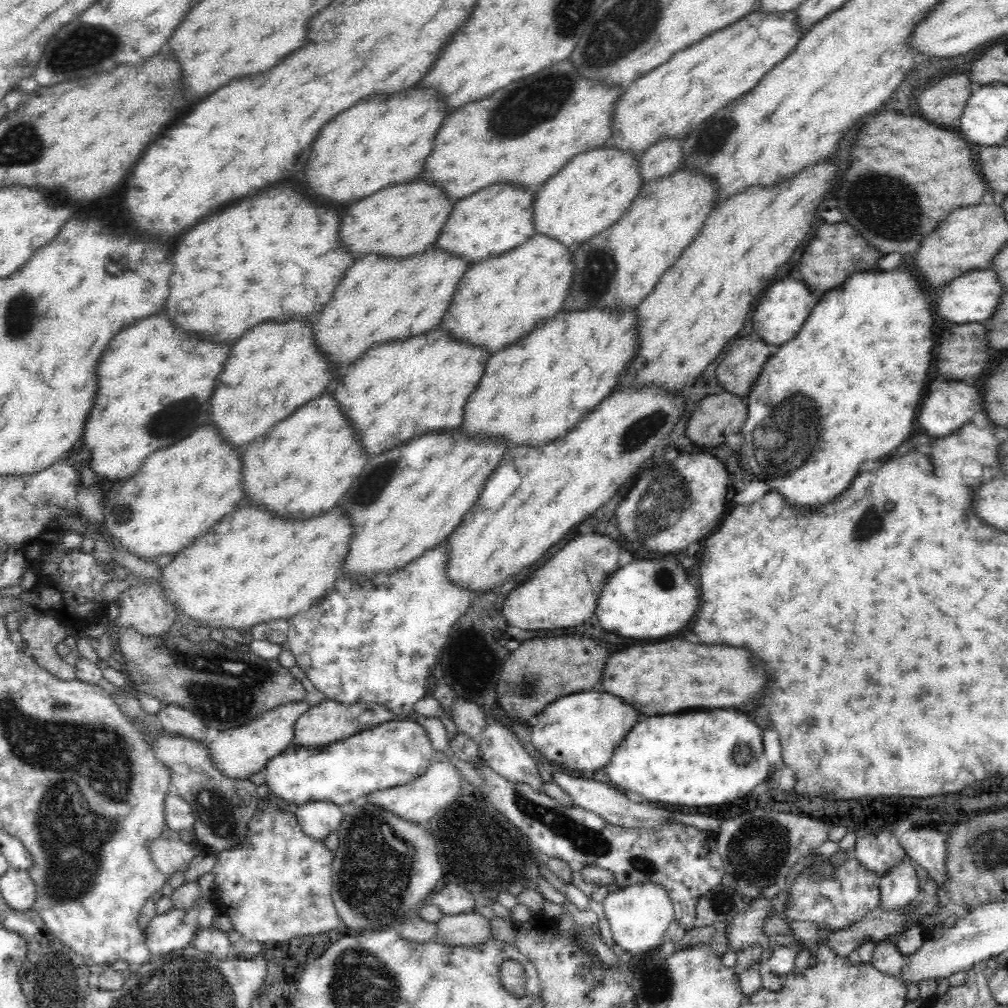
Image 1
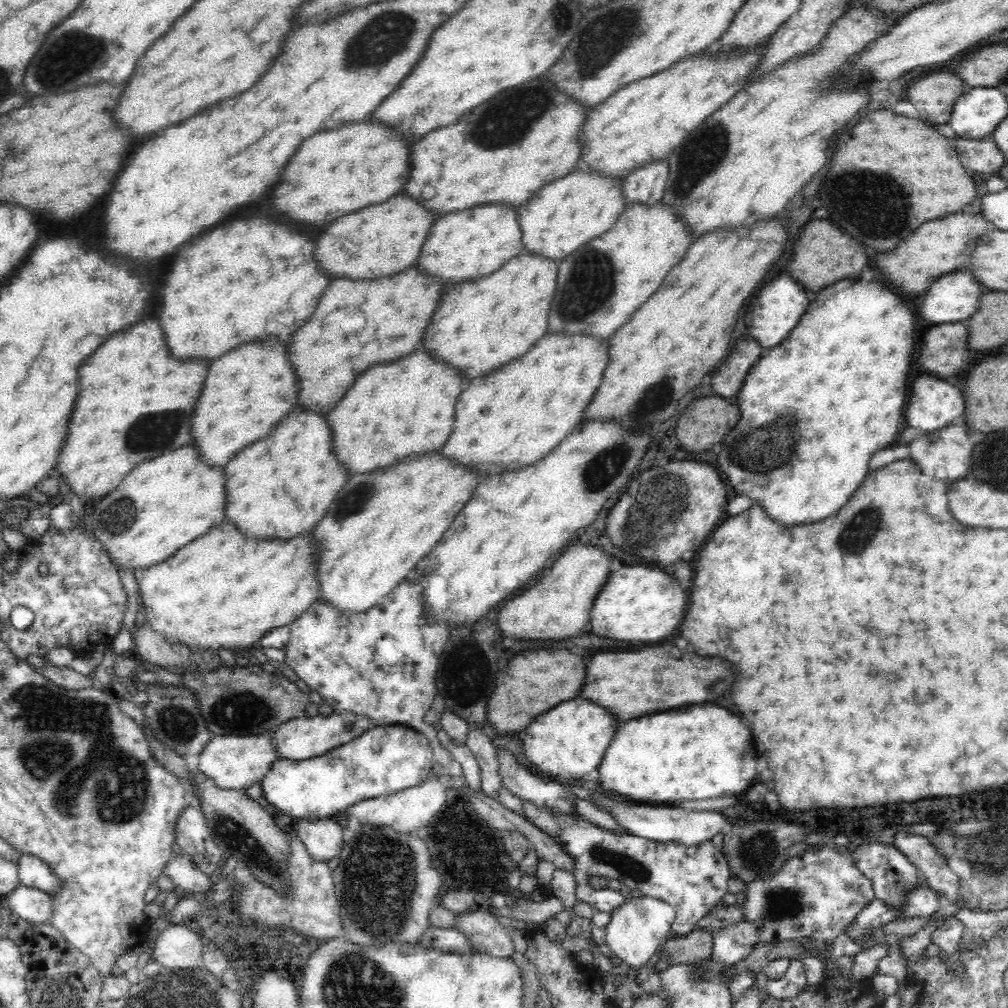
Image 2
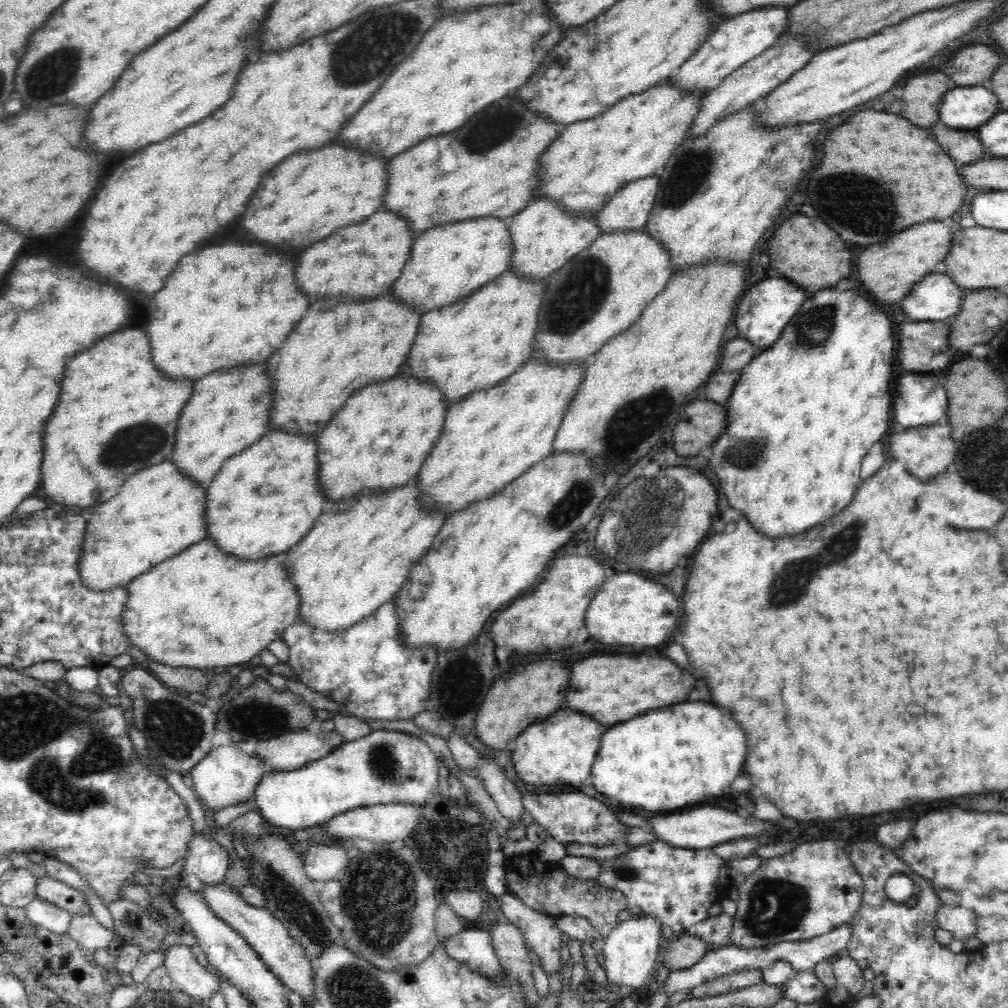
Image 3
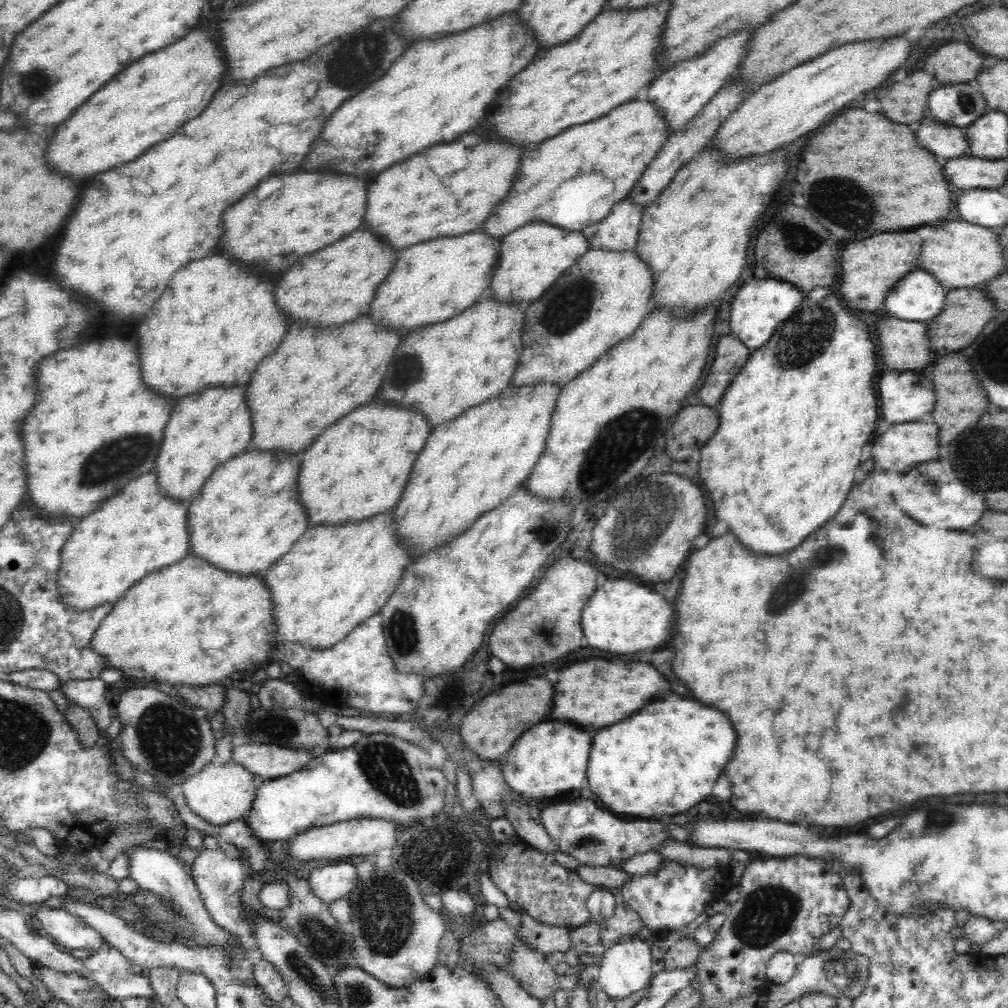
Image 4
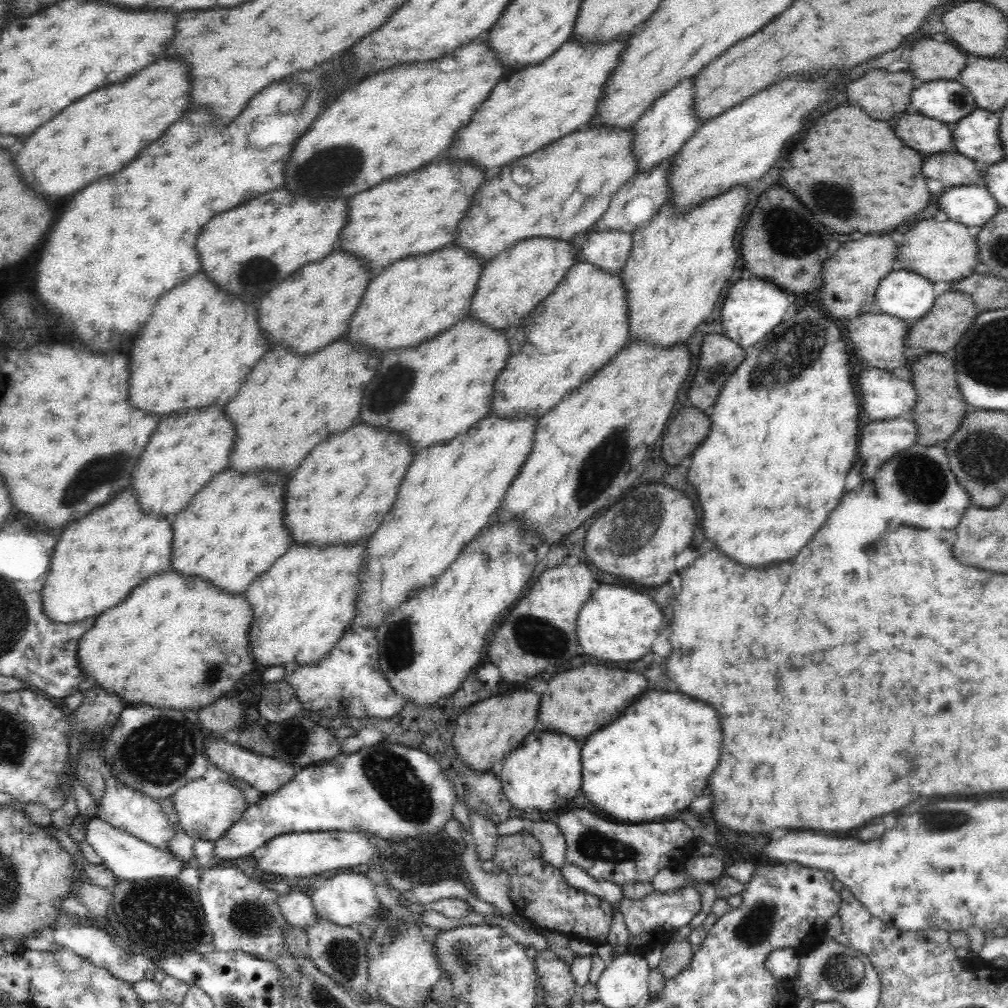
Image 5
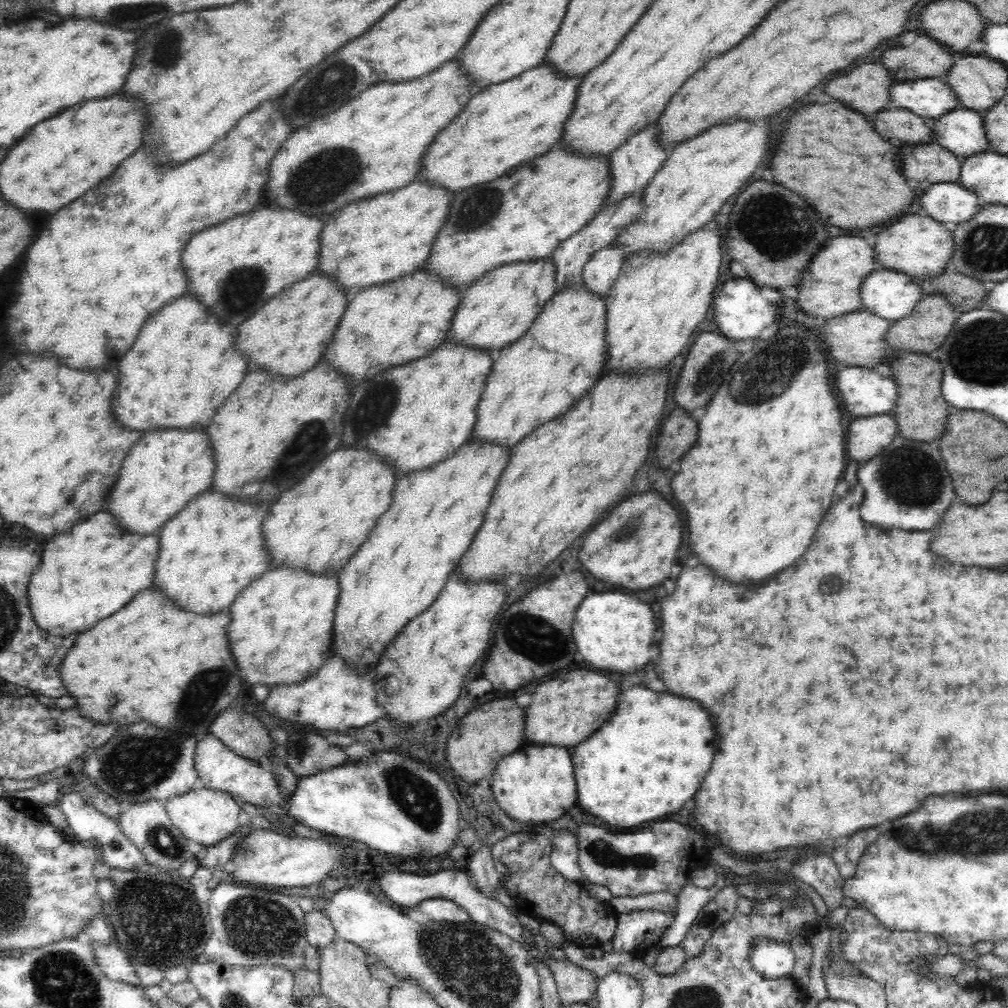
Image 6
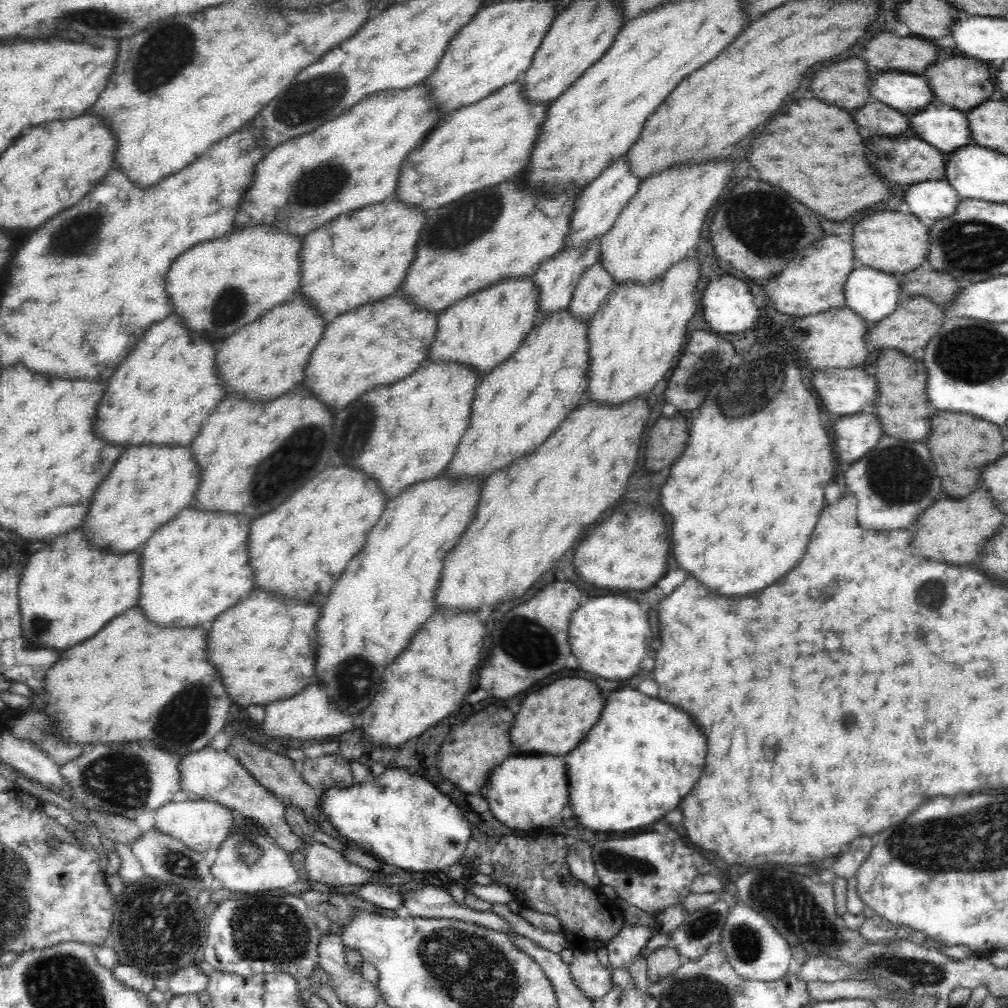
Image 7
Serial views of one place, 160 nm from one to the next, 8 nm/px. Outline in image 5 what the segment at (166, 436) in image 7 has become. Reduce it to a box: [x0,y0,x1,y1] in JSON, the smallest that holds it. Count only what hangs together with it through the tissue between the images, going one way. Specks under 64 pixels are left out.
[130,272,270,416]

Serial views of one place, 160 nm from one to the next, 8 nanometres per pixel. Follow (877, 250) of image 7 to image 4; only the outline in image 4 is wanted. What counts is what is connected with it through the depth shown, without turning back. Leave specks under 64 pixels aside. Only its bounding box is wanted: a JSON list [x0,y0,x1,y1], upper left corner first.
[917,220,1006,290]

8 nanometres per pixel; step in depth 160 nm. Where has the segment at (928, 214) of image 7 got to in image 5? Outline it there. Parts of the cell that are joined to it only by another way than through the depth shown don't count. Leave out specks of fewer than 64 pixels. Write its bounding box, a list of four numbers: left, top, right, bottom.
[937,184,1000,227]

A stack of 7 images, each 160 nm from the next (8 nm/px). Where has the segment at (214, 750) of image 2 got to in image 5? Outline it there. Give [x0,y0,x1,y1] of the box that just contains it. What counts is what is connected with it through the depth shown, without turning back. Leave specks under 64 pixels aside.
[172,778,247,842]

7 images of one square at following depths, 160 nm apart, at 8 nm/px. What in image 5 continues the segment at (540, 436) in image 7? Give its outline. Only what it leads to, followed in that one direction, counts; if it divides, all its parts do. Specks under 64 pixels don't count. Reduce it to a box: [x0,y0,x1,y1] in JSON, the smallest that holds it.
[490,260,628,419]

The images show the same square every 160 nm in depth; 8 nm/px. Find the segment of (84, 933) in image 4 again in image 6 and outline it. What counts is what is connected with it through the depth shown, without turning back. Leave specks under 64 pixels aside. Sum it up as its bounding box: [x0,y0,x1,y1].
[92,944,141,986]

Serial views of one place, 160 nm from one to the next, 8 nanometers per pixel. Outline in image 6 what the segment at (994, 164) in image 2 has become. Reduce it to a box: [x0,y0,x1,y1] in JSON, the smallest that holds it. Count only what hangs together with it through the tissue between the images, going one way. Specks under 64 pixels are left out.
[874,105,932,144]

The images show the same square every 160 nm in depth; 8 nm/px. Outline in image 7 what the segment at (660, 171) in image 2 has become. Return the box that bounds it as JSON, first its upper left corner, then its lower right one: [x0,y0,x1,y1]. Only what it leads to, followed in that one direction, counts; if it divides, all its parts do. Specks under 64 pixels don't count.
[567,263,615,322]

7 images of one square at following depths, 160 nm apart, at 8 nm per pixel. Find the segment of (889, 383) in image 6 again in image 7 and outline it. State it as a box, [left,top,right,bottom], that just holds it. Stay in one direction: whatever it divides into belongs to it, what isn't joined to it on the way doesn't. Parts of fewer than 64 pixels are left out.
[812,367,877,417]

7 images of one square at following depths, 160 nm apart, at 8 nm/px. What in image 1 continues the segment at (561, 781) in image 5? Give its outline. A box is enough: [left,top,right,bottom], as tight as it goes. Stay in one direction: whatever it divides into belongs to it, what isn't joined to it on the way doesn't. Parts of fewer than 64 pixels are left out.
[528,690,638,770]

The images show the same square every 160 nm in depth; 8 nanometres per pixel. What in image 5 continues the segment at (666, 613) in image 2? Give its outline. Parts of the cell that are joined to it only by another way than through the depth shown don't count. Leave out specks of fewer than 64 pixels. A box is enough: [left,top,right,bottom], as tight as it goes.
[576,584,662,662]

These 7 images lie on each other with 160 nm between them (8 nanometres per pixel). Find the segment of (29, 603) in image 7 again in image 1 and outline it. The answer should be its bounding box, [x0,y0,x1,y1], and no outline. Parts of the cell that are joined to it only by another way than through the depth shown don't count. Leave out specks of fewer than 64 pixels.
[103,424,245,560]

